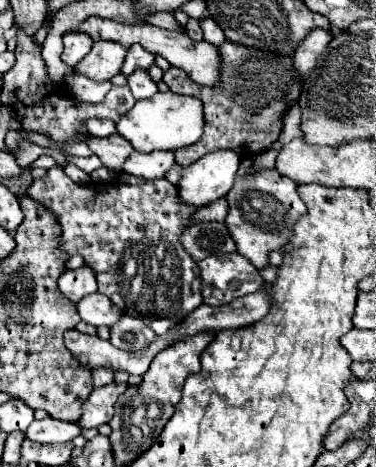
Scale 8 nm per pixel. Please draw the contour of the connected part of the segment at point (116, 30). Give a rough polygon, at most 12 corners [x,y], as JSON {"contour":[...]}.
{"contour":[[89,16],[77,28],[125,48],[141,44],[213,86],[221,60],[205,40],[147,22]]}

